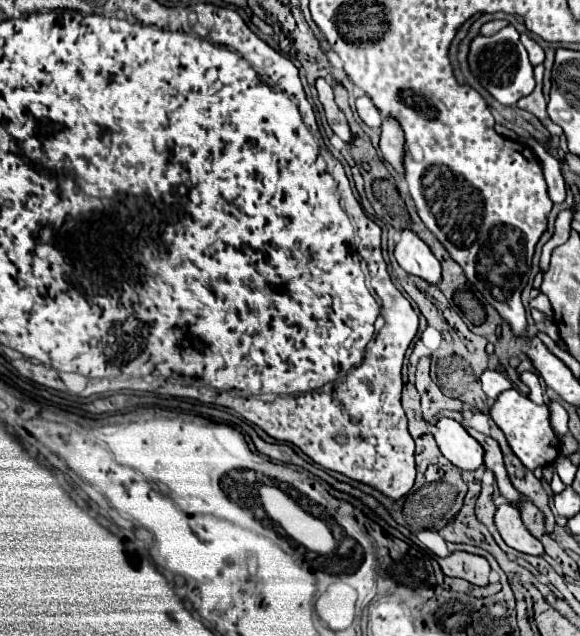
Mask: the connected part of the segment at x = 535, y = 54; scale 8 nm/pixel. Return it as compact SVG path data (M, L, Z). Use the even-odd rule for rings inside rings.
M526 33L520 35L520 41L524 43L524 47L526 47L528 55L530 55L530 63L532 63L532 65L540 65L540 63L544 61L544 51L542 51L542 47L540 47L534 39L530 39Z

